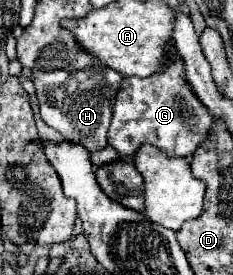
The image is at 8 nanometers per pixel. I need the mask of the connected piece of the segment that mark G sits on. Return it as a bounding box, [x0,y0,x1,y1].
[108,54,212,158]

